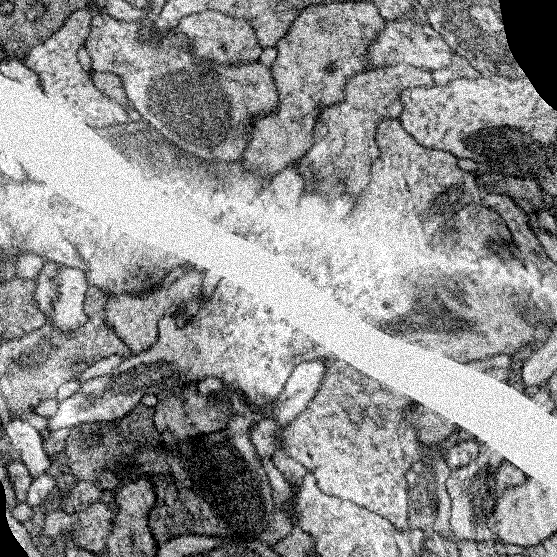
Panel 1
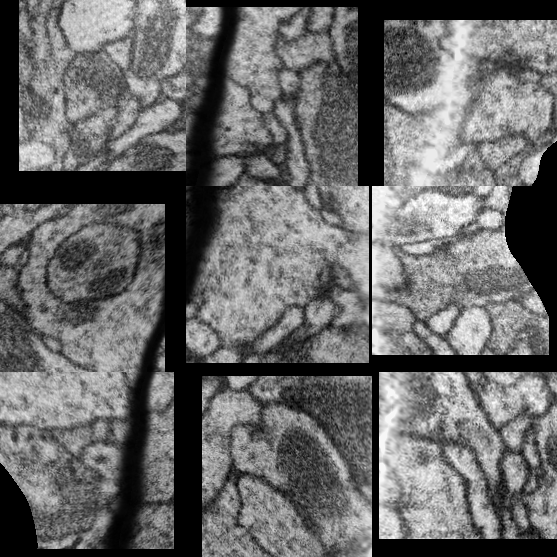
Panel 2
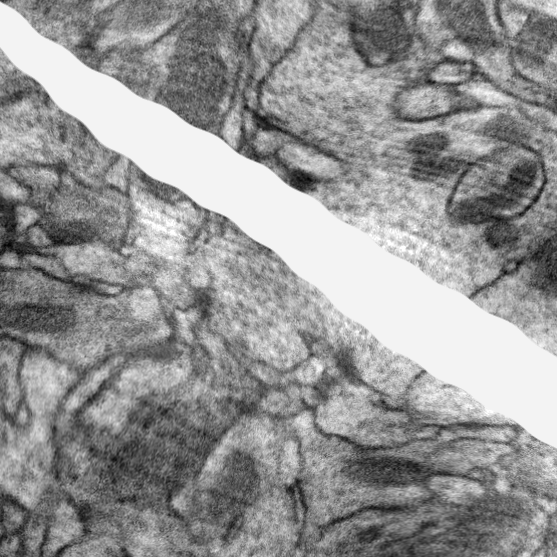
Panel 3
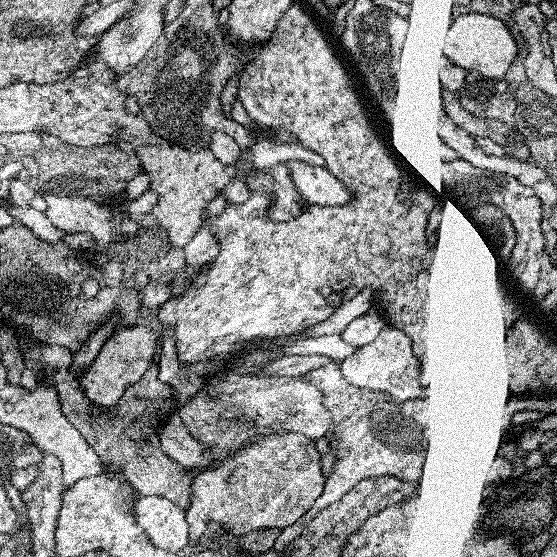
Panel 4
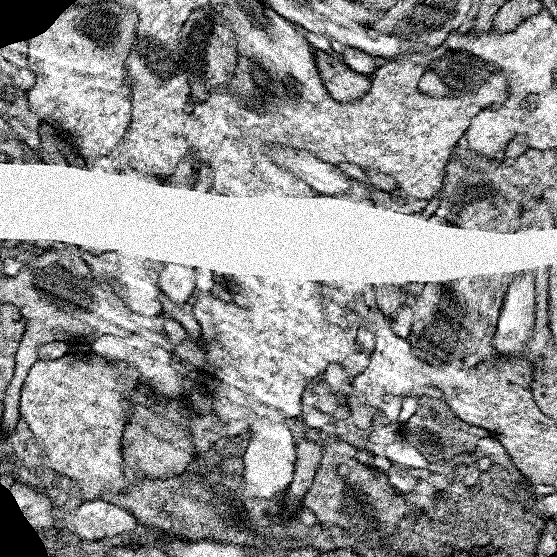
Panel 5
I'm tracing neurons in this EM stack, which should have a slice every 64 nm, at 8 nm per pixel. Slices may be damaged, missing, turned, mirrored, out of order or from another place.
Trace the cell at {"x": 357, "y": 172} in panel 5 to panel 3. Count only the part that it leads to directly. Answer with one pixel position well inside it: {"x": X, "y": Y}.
{"x": 266, "y": 142}

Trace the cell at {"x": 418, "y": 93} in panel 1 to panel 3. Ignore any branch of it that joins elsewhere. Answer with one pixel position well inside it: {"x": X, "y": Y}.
{"x": 542, "y": 315}

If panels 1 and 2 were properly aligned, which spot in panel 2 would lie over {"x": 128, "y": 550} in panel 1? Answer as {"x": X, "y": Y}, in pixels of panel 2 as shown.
{"x": 471, "y": 79}

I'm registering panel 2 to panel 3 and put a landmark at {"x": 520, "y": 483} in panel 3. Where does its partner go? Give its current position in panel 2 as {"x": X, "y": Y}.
{"x": 96, "y": 507}

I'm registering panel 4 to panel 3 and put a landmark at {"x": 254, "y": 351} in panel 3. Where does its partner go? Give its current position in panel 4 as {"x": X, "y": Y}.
{"x": 225, "y": 325}

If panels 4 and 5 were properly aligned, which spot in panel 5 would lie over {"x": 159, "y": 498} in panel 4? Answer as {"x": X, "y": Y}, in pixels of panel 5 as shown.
{"x": 126, "y": 513}

